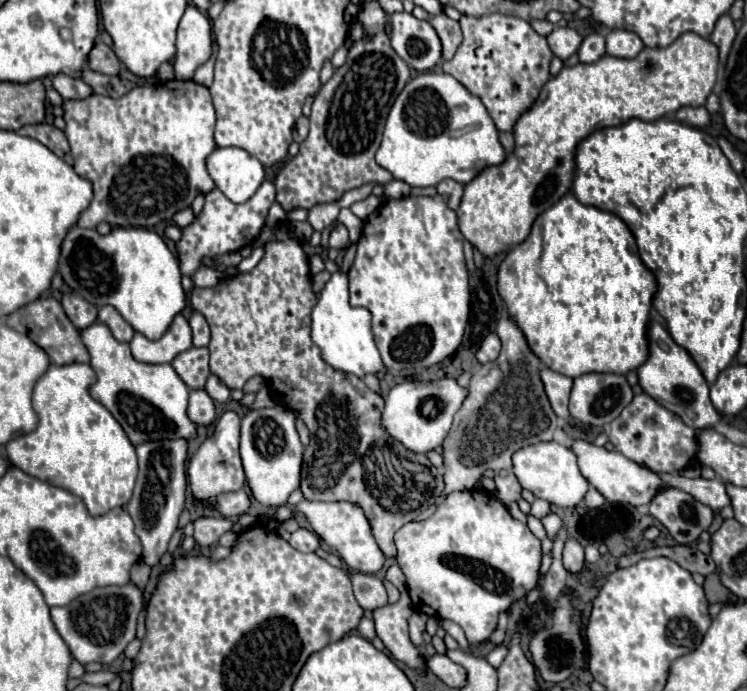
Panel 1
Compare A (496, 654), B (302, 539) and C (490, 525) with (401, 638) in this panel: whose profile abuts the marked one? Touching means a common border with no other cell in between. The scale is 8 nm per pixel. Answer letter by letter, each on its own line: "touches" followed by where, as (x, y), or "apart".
A: apart
B: apart
C: touches (410, 602)

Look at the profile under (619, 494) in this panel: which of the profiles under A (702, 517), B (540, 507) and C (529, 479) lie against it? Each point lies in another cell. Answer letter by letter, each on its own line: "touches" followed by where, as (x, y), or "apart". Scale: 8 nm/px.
A: touches (654, 495)
B: apart
C: touches (578, 465)

